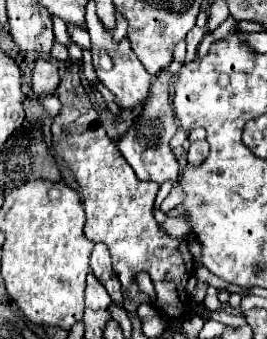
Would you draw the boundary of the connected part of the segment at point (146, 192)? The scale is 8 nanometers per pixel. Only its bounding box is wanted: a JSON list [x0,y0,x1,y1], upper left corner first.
[54,62,194,316]

